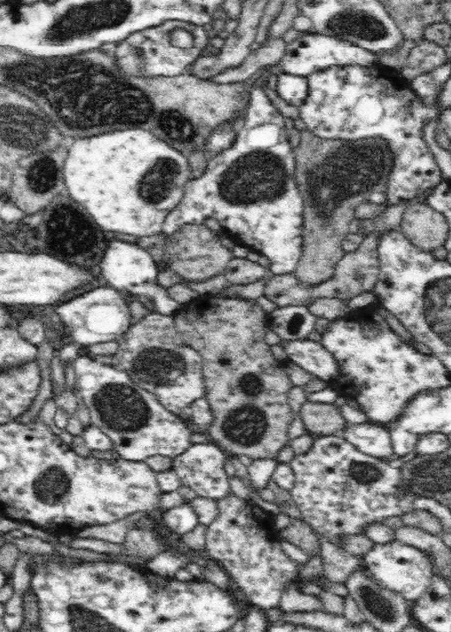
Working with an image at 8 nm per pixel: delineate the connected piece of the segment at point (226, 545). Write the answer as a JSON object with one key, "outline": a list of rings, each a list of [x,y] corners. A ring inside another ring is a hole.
{"outline":[[[230,493],[227,497],[218,499],[216,501],[216,504],[218,507],[218,516],[209,525],[207,525],[205,532],[205,548],[203,549],[202,553],[196,554],[202,554],[208,560],[214,560],[216,563],[218,563],[221,568],[224,569],[225,572],[230,576],[230,580],[236,583],[236,587],[240,588],[240,590],[244,592],[244,596],[248,598],[248,602],[251,602],[253,607],[263,609],[264,611],[272,607],[278,607],[284,586],[286,586],[286,584],[290,584],[290,582],[292,582],[294,578],[298,578],[298,564],[296,564],[296,562],[292,562],[288,555],[286,555],[284,551],[282,551],[282,549],[280,549],[280,538],[278,537],[277,531],[275,530],[273,522],[274,518],[272,518],[272,515],[270,515],[270,513],[264,511],[262,508],[260,508],[260,506],[256,505],[256,503],[239,498],[238,496],[234,495],[234,493]]]}

